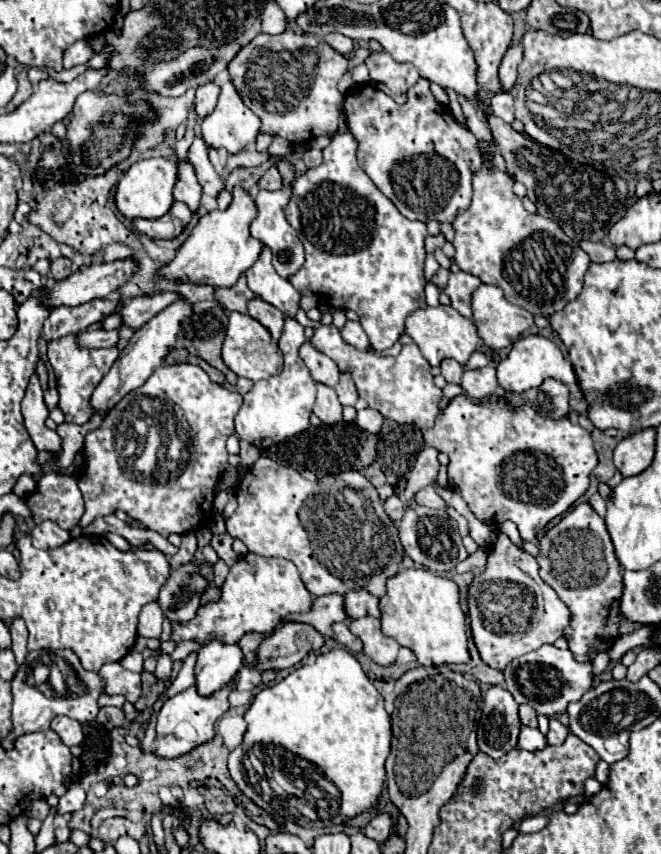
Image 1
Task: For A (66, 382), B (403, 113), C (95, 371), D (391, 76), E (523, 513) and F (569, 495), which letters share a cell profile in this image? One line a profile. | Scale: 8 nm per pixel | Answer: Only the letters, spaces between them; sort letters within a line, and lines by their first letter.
A C
B
D
E F

